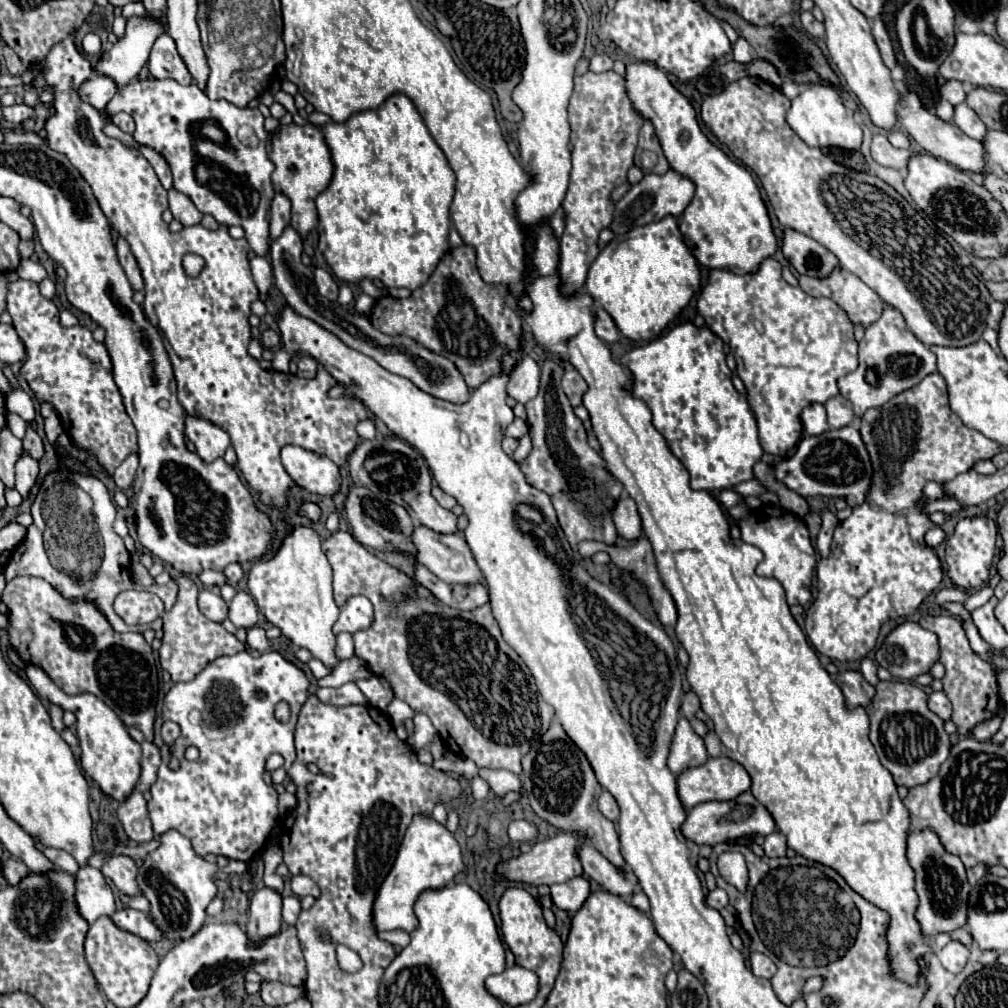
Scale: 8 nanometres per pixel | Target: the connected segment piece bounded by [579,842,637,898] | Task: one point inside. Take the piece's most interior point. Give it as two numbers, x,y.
594,865

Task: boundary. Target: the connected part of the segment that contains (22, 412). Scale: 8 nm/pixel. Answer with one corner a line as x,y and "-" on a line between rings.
21,388
11,390
11,392
7,394
7,398
5,398
5,404
7,404
7,410
9,410
9,412
19,414
19,416
21,416
23,420
27,420
27,422
31,422
31,420
35,418
33,400
31,400

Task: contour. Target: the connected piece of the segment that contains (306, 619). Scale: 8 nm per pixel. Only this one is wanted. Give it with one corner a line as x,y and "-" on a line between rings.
305,526
291,530
273,560
257,560
253,564
247,574
247,588
257,602
259,612
277,626
287,640
307,648
327,666
337,666
339,660
335,656
335,634
331,632
331,626
339,616
339,608
333,600
331,580
331,564
321,550
321,540

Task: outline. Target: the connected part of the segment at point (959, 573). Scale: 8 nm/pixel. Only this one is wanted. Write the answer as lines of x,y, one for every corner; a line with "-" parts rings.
987,516
963,518
945,542
945,564
951,582
961,590
979,590
989,580
989,570
997,552
997,524

